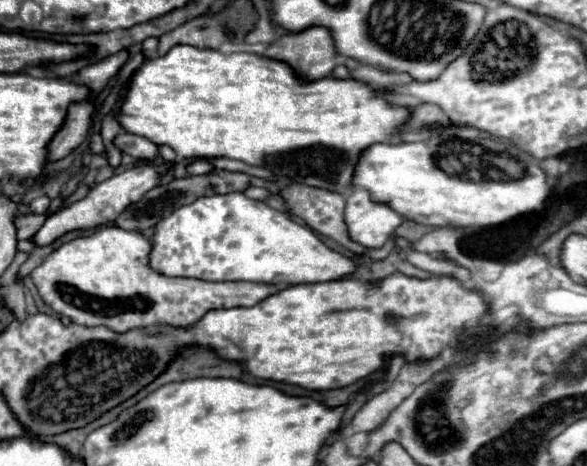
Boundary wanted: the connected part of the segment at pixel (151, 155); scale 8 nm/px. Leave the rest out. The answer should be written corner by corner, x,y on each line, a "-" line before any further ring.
121,133
115,137
115,145
137,161
155,161
159,155
159,147
149,139
143,139
141,135

